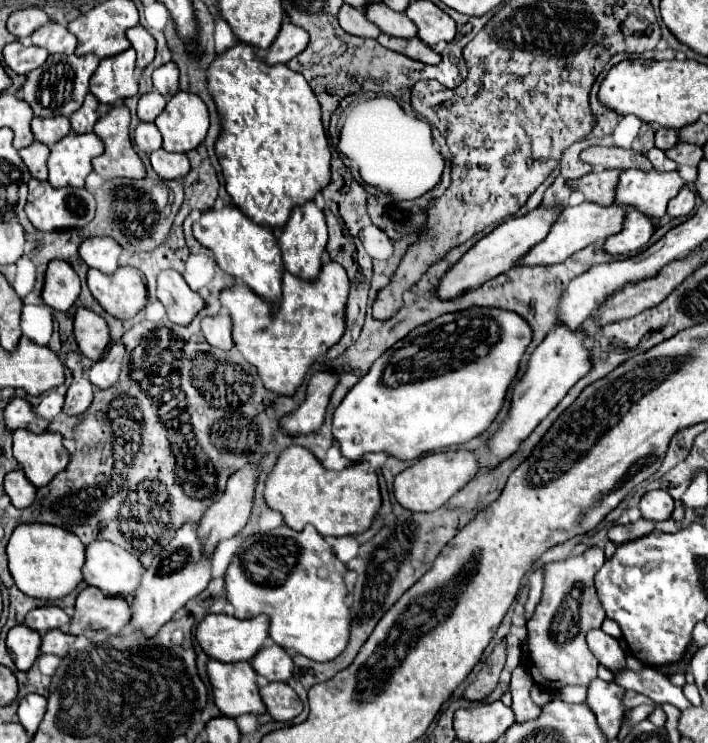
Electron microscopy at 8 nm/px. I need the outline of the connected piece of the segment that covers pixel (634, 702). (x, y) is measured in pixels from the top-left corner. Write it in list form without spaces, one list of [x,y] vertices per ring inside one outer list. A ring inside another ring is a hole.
[[[627,690],[627,692],[623,694],[623,710],[625,710],[625,712],[629,712],[631,708],[635,708],[635,706],[639,706],[639,704],[655,704],[655,702],[649,700],[649,698],[645,698],[643,694],[637,694],[637,692],[631,692],[631,690]]]

